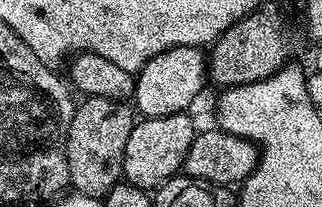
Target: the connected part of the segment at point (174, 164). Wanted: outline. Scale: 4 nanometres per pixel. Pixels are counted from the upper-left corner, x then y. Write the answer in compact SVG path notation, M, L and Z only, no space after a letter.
M188 112L172 113L162 117L146 117L134 124L122 161L122 174L128 184L152 191L182 172L187 151L191 151L191 143L199 132L189 116Z

